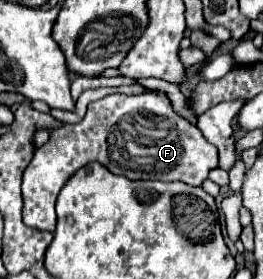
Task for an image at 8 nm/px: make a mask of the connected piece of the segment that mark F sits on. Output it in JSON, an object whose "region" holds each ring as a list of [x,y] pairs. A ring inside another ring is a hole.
{"region":[[[142,93],[142,95],[106,95],[104,99],[92,101],[88,105],[88,111],[84,119],[76,125],[62,125],[60,129],[54,129],[50,133],[48,143],[44,143],[40,149],[34,151],[34,157],[30,165],[24,171],[24,181],[22,181],[22,195],[24,195],[24,223],[28,227],[40,229],[40,231],[54,231],[56,229],[56,211],[54,203],[56,197],[64,185],[64,181],[70,179],[82,165],[88,165],[90,161],[100,161],[108,171],[116,175],[124,175],[128,179],[156,179],[156,181],[182,181],[186,185],[202,185],[208,179],[208,173],[218,167],[218,149],[206,141],[202,131],[182,119],[180,115],[174,113],[168,97],[164,93]],[[144,115],[144,125],[142,121],[136,121],[136,117]],[[110,129],[114,131],[114,151],[110,155],[108,151],[108,135]],[[144,137],[144,147],[134,147],[134,141],[140,141]]]}

